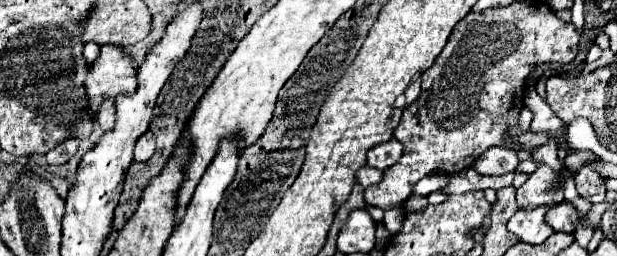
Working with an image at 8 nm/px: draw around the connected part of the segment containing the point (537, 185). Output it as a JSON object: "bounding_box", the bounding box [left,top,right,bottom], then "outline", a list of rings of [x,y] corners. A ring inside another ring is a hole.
{"bounding_box":[517,163,563,209],"outline":[[[539,163],[537,171],[517,189],[519,209],[533,209],[537,205],[557,205],[563,201],[563,179],[551,167]]]}

